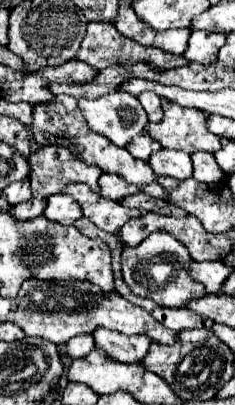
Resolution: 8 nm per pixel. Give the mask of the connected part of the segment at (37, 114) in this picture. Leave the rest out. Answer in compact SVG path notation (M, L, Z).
M59 94L53 98L53 102L49 102L49 106L35 106L33 108L33 138L37 140L37 144L47 146L47 144L55 144L55 146L65 146L69 148L77 158L81 158L87 164L95 164L99 166L103 172L111 172L111 174L119 174L121 178L125 178L127 182L141 186L141 190L153 198L161 198L167 200L167 192L159 186L157 182L157 174L151 170L149 162L143 160L135 160L125 148L113 146L113 142L109 142L109 138L101 138L101 134L93 132L85 118L81 108L77 106L77 98L73 96L65 96Z

